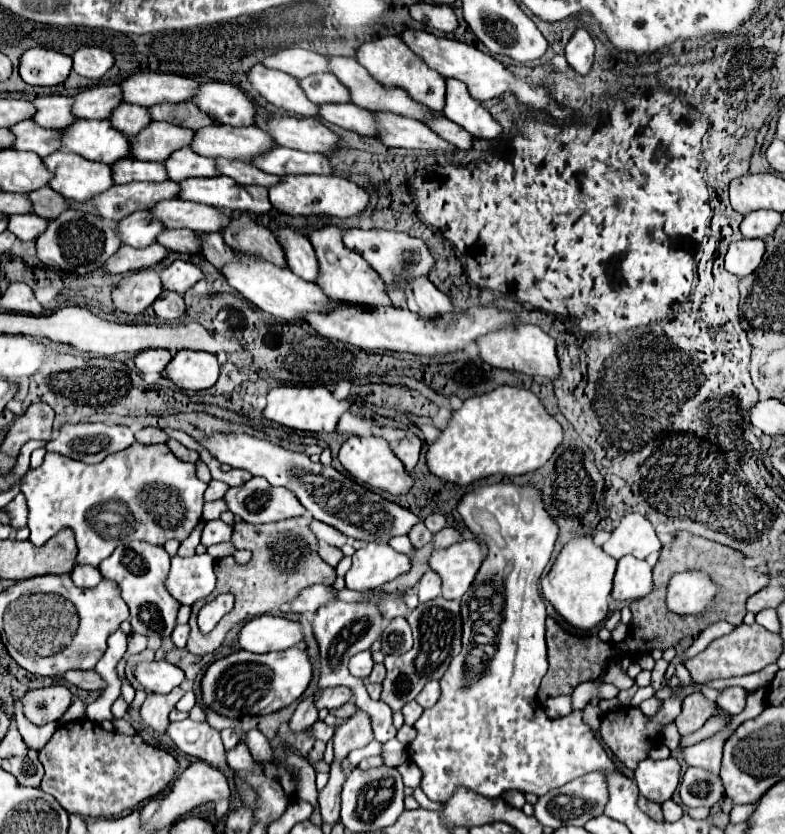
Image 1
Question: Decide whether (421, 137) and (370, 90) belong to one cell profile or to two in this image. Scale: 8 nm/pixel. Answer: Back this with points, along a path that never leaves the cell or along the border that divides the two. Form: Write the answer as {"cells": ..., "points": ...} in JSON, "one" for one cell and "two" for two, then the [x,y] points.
{"cells":"two","points":[[371,112],[390,111],[392,114],[404,115],[408,118],[418,119],[419,121],[425,122]]}

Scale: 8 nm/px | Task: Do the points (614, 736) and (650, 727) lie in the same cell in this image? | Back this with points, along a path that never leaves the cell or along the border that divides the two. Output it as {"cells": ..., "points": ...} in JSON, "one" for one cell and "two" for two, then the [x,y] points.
{"cells":"one","points":[[632,735]]}

